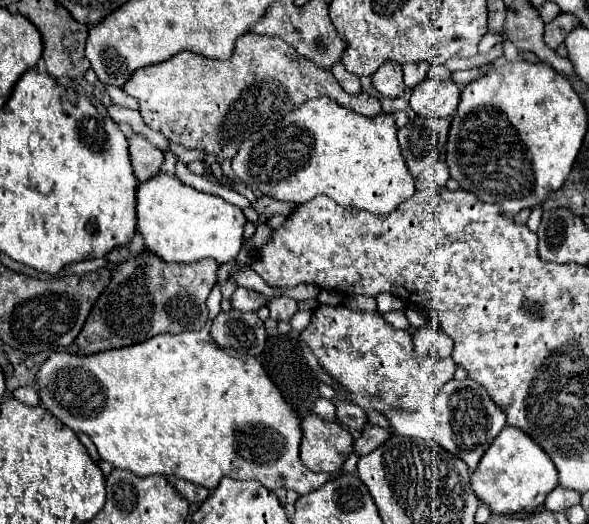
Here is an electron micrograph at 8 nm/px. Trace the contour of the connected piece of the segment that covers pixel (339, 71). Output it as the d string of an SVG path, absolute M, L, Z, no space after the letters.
M336 62L330 72L334 74L334 78L338 80L338 84L348 92L348 94L358 94L360 92L360 80L356 74L350 74L342 62Z

